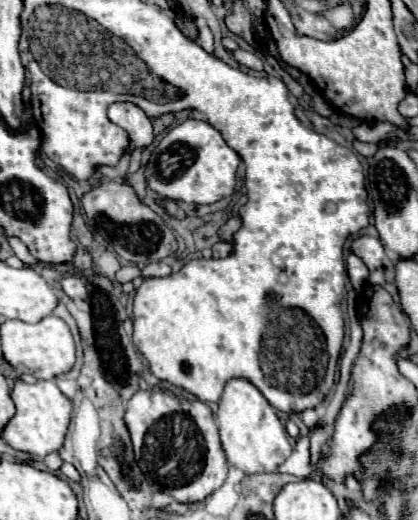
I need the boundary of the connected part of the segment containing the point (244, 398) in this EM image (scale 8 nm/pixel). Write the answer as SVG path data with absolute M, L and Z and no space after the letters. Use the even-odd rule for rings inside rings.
M232 378L226 384L218 404L216 422L228 462L234 468L240 468L244 474L274 472L292 454L286 428L276 410L266 402L266 398L262 398L258 388L242 378Z

